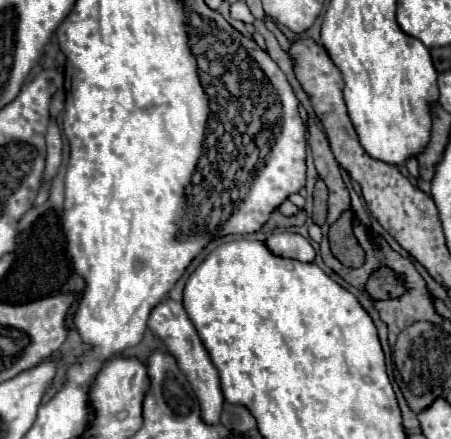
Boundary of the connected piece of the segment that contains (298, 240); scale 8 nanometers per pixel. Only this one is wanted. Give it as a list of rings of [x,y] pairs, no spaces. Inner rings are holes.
[[[289,231],[275,233],[265,243],[275,255],[281,255],[281,257],[297,259],[297,261],[303,261],[303,263],[311,263],[315,259],[315,249],[299,233],[289,233]]]

